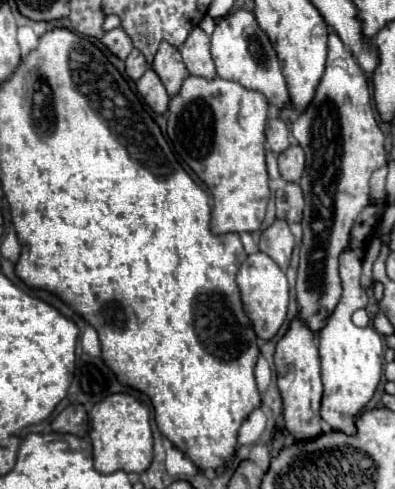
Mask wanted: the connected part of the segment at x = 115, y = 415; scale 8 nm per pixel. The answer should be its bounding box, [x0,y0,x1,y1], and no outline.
[90,393,152,473]

